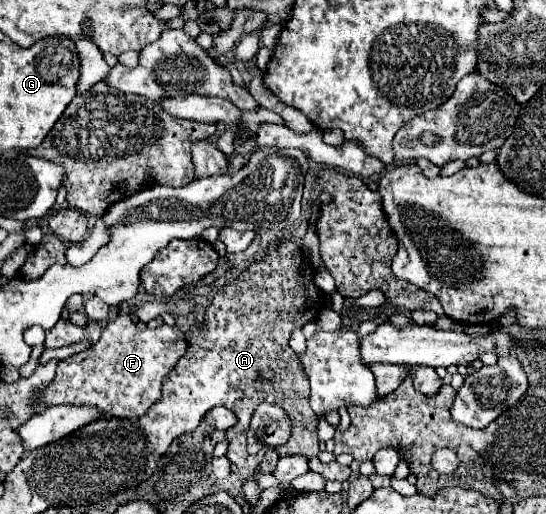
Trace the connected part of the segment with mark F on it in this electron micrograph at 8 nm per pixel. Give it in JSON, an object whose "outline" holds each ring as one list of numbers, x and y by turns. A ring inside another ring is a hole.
{"outline":[[118,314,116,320,108,322,104,326,102,338,86,352,80,352,76,356,70,356,66,360,60,360,56,378,42,390,42,398,36,406,36,414,42,412,44,406,50,404,94,404,106,412,106,416,116,416,116,418,138,418,142,416,154,402,162,398,160,386,162,380,168,376,168,372,176,366,180,356,186,352,186,330,182,324,162,324,158,328,146,328,138,330,136,324,130,320,130,316]]}

